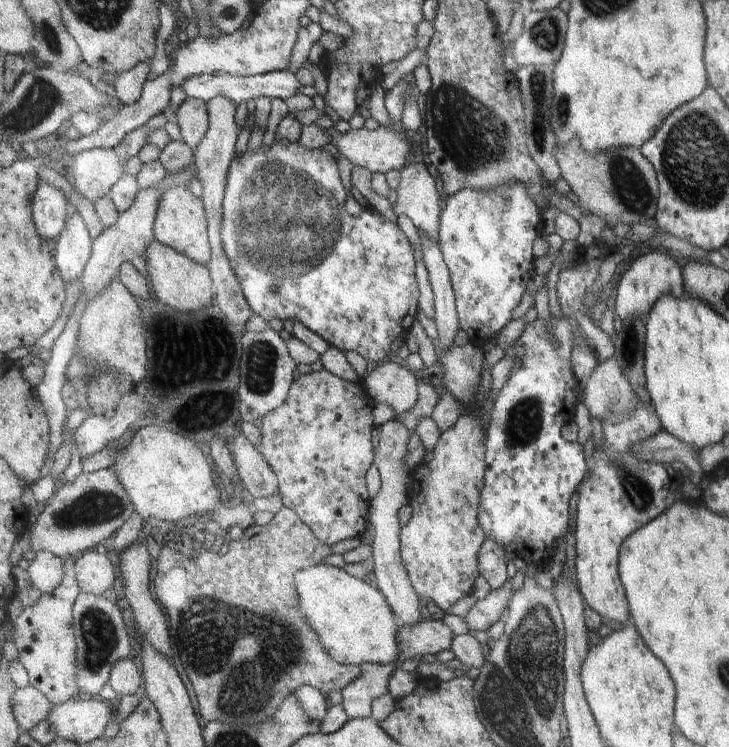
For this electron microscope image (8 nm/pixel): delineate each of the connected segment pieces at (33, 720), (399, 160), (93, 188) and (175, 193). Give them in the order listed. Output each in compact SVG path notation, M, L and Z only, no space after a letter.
M29 685L27 688L15 690L13 694L13 710L21 728L29 731L49 716L54 704L38 688Z
M379 126L377 130L369 130L367 127L361 129L350 129L346 133L335 130L334 127L327 129L332 144L340 150L353 165L368 168L372 174L384 174L389 170L400 170L408 164L408 156L411 154L411 142L404 135L403 130L392 127Z
M105 146L80 152L73 158L71 176L75 180L74 188L83 201L93 204L101 197L107 197L117 181L125 174L116 148Z
M171 188L163 194L159 212L154 226L155 238L161 244L181 252L191 260L209 266L212 259L212 244L208 233L208 216L204 201L198 198L189 188Z

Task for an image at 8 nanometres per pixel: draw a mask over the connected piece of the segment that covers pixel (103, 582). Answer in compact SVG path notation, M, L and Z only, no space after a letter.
M95 549L79 554L75 571L80 588L85 594L100 595L115 584L115 568L111 560Z

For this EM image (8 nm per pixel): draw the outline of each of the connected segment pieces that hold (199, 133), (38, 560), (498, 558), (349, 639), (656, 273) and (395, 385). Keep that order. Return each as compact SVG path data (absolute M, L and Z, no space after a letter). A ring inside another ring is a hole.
M185 98L176 112L176 117L183 141L192 149L196 149L209 130L210 116L207 103L196 98Z
M41 551L29 556L30 582L42 593L53 592L65 580L65 561L52 552Z
M488 538L480 550L480 574L490 585L490 590L497 590L505 586L507 577L507 562L505 562L505 548L497 544L493 538Z
M317 564L306 571L297 571L299 602L309 626L319 634L323 648L344 665L393 664L401 647L397 632L401 626L388 597L379 588L351 576L341 568Z
M647 252L642 256L637 256L635 260L627 266L627 270L622 275L614 278L615 314L623 322L632 321L640 316L647 316L651 306L657 302L661 294L669 294L673 298L681 298L684 293L682 287L682 276L680 268L675 262L675 255L664 252Z
M385 361L363 378L363 386L369 396L390 406L397 419L417 406L420 400L419 383L407 368L392 361Z

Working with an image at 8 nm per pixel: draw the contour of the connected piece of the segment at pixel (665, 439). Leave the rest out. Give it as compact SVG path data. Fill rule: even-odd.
M661 430L655 436L641 440L631 446L631 452L635 454L637 460L653 459L653 462L663 464L665 462L681 462L692 477L696 478L702 474L701 464L699 464L700 449L689 446L686 442L671 436L665 430Z

